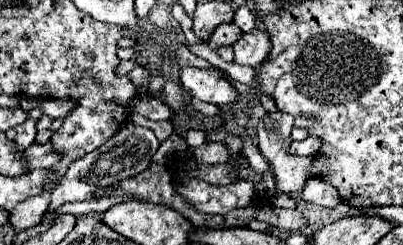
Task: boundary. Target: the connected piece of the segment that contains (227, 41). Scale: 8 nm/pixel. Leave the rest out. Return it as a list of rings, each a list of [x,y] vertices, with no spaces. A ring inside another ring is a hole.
[[[221,23],[221,25],[215,27],[215,31],[207,37],[207,45],[209,45],[211,49],[219,49],[219,47],[233,45],[239,37],[241,37],[241,29],[239,29],[235,23]]]

